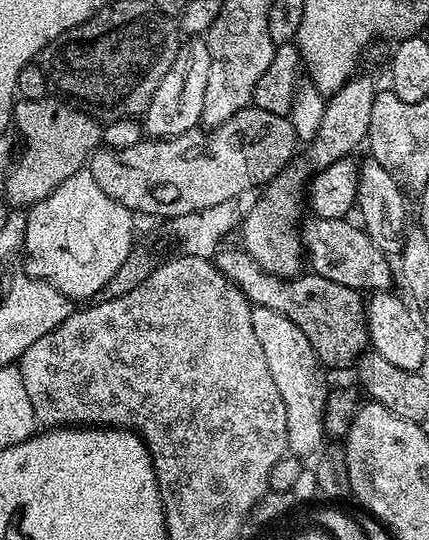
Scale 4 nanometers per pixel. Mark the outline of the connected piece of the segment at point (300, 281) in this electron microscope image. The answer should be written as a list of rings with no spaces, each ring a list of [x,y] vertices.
[[[241,247],[222,248],[214,257],[216,267],[222,270],[255,307],[277,310],[294,321],[318,354],[321,364],[332,368],[355,365],[369,345],[367,307],[361,293],[331,282],[313,272],[283,278],[262,270],[252,255]]]

